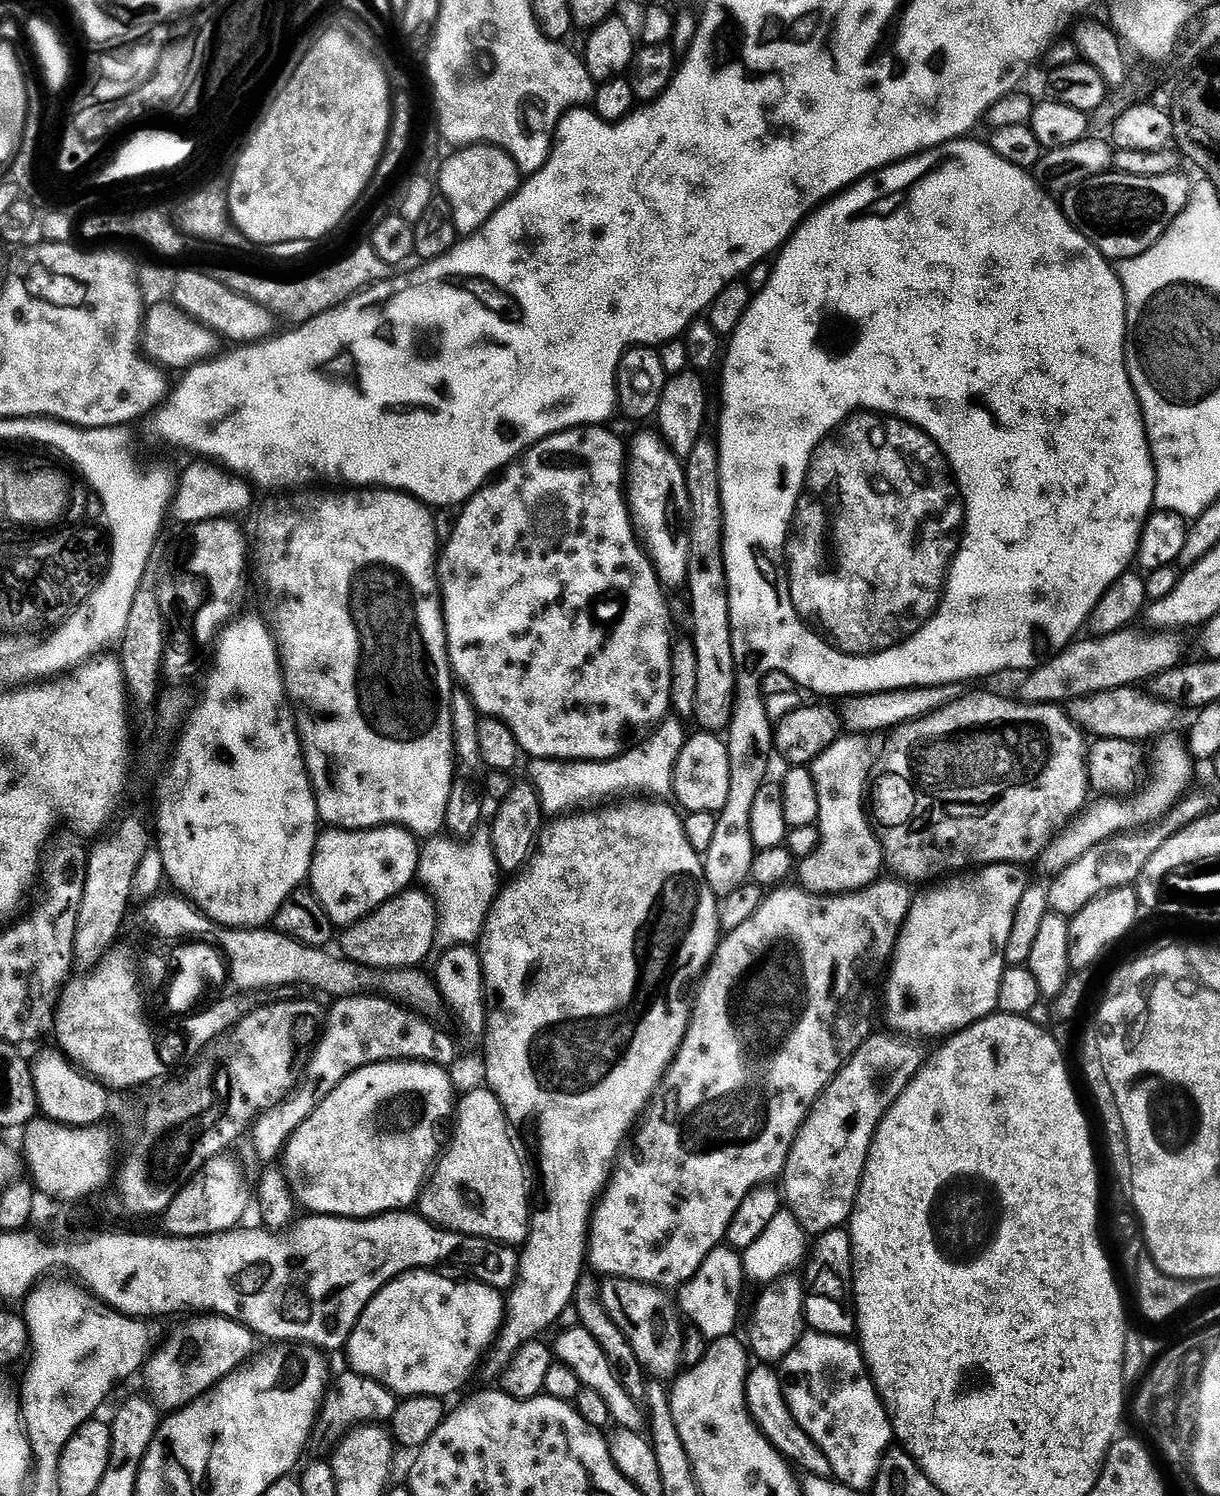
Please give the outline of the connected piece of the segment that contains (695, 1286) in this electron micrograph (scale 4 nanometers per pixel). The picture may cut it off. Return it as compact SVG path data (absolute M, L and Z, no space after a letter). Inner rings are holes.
M727 1246L715 1248L704 1259L702 1266L698 1266L695 1274L680 1285L679 1311L687 1323L689 1320L705 1336L705 1341L731 1336L737 1331L736 1323L740 1320L740 1299L744 1296L744 1284L746 1285L746 1273L741 1253Z

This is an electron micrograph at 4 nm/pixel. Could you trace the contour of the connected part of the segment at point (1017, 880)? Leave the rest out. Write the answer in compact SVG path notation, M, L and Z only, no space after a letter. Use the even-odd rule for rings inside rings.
M1018 864L980 866L967 874L945 879L932 886L937 888L921 896L919 893L913 899L886 976L888 1020L896 1027L893 1029L912 1036L942 1038L968 1028L997 1011L998 986L1006 967L1006 938L1010 938L1010 926L1014 926L1014 910L1018 902L1022 902L1022 894L1030 883L1030 877L1024 871Z

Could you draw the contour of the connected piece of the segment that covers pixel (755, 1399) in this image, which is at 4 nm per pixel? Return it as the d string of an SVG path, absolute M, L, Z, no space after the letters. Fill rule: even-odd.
M755 1365L748 1373L747 1404L749 1416L759 1426L760 1432L793 1465L798 1464L807 1475L831 1479L835 1472L820 1447L802 1430L793 1418L785 1400L783 1384L779 1373L771 1365Z

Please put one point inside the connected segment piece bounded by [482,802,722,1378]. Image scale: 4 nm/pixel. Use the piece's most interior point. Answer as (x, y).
(589, 1014)

